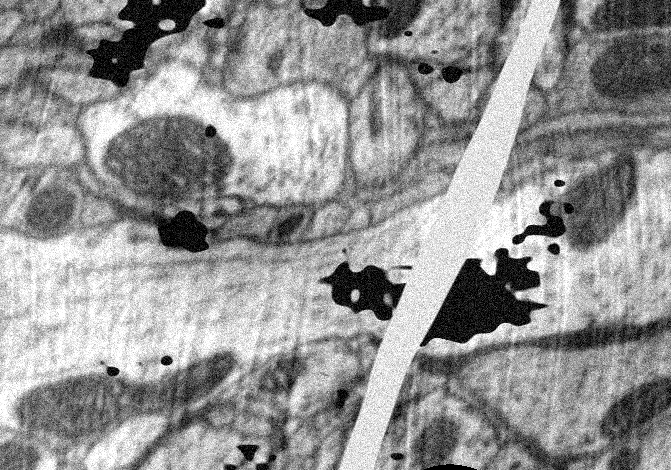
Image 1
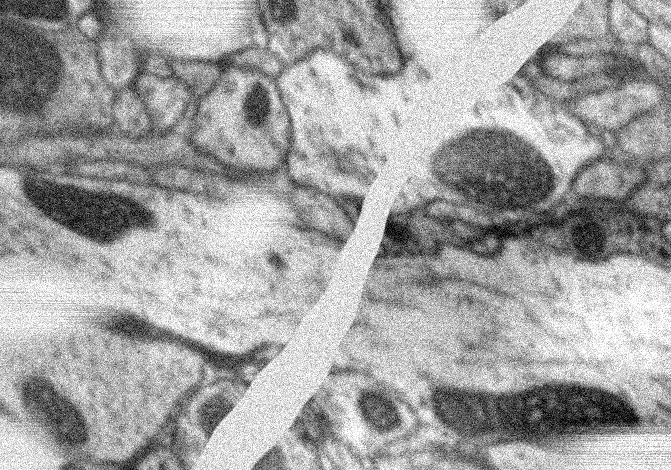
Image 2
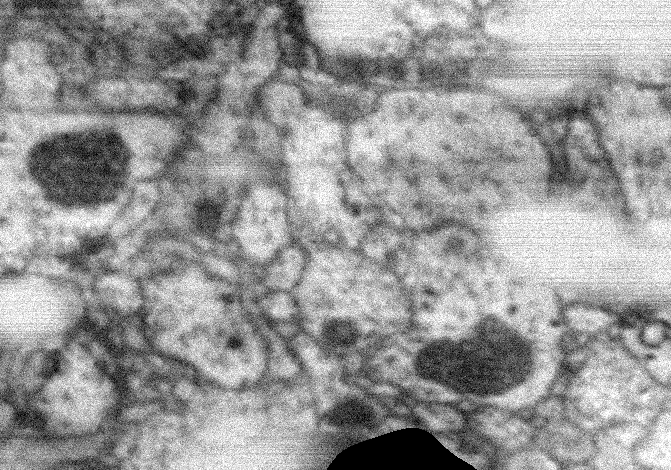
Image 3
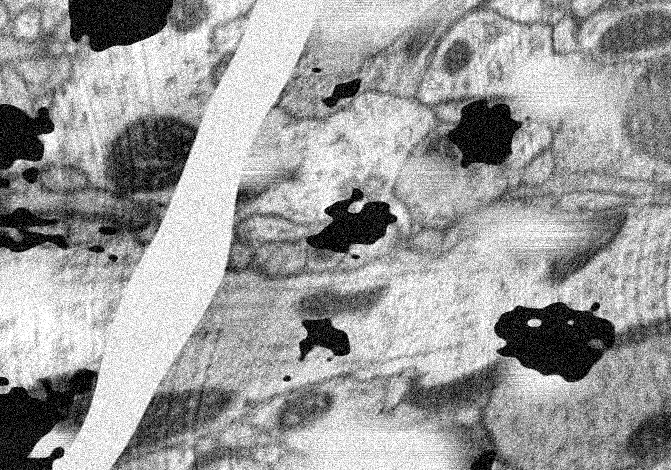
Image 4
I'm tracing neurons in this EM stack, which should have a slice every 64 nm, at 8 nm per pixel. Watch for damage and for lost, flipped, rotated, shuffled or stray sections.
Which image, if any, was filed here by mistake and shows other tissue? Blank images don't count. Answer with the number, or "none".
3

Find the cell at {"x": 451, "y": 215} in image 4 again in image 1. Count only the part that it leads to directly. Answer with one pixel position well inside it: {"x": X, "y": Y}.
{"x": 384, "y": 126}

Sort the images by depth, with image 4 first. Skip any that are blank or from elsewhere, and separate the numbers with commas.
4, 2, 1

